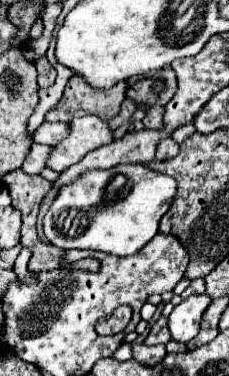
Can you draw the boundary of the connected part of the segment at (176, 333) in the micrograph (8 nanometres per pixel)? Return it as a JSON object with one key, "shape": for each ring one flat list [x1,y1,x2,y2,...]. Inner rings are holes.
{"shape":[[192,295,174,307,174,311,168,317,168,329,172,341,188,343,198,335,202,313,210,305,210,301,212,299,208,295]]}

